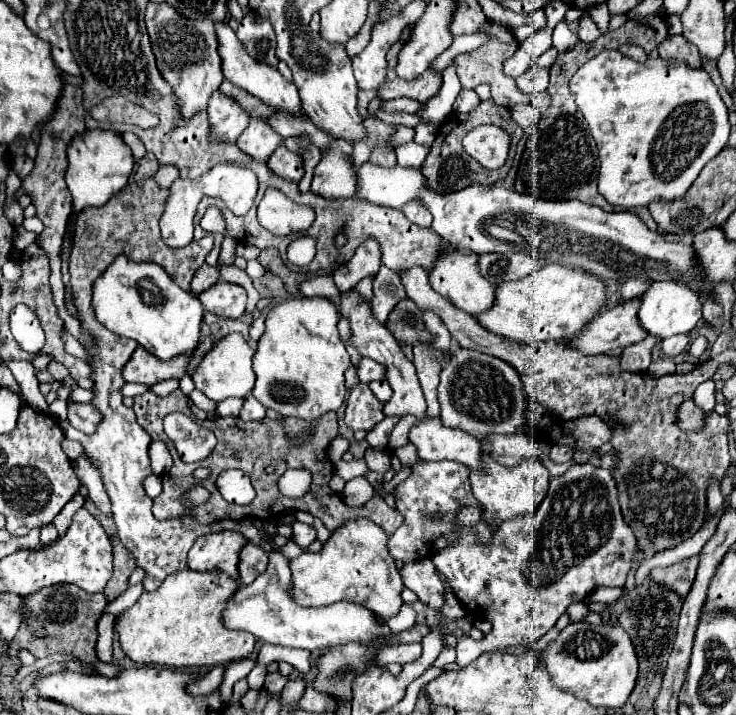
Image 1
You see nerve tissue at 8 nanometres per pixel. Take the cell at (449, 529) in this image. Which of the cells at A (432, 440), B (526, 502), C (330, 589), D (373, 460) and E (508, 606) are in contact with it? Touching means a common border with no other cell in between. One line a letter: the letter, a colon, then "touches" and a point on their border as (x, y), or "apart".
A: touches (445, 459)
B: touches (478, 500)
C: touches (389, 549)
D: apart
E: touches (471, 527)

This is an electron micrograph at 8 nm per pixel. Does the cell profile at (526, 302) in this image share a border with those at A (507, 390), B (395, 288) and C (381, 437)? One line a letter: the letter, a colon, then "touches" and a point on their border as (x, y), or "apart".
A: apart
B: apart
C: apart

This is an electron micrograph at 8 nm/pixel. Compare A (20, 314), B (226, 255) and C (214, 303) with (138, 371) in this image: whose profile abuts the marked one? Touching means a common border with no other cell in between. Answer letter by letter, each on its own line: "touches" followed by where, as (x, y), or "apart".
A: apart
B: apart
C: apart

